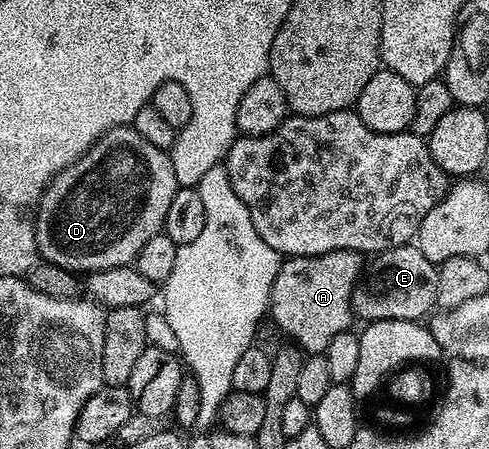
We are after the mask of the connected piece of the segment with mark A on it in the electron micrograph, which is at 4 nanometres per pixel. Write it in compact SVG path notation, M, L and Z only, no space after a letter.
M336 250L310 258L286 257L275 276L275 284L269 293L268 317L306 355L324 354L327 344L339 336L339 332L350 329L355 322L353 312L353 289L363 269L363 258L356 250Z

